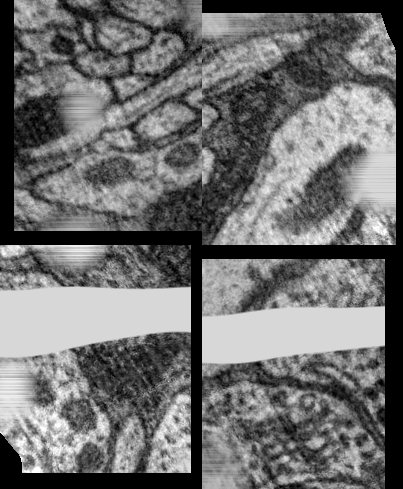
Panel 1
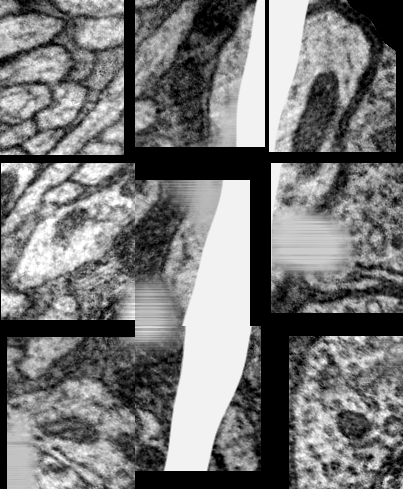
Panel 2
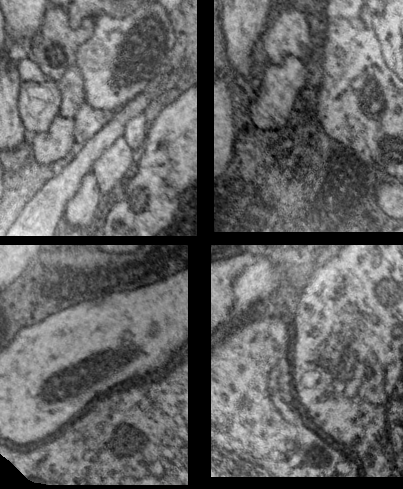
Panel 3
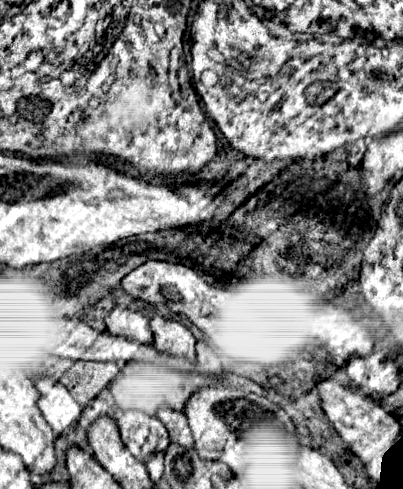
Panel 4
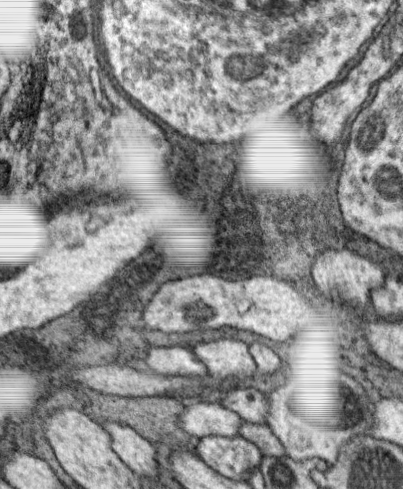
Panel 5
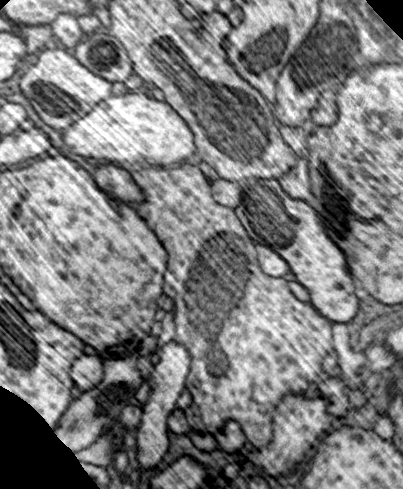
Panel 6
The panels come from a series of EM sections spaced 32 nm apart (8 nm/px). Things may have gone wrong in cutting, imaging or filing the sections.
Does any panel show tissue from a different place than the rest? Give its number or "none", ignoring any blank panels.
6

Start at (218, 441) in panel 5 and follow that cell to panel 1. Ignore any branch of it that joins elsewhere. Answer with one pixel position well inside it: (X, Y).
(118, 35)

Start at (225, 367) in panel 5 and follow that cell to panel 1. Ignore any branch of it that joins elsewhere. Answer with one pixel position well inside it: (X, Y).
(163, 121)

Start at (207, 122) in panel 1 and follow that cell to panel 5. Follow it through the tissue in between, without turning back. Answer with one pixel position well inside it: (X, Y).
(178, 362)

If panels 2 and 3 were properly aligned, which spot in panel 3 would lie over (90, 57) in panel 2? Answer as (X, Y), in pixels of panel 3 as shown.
(7, 174)

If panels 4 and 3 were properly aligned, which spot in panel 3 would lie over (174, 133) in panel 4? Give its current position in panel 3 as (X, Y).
(253, 358)

